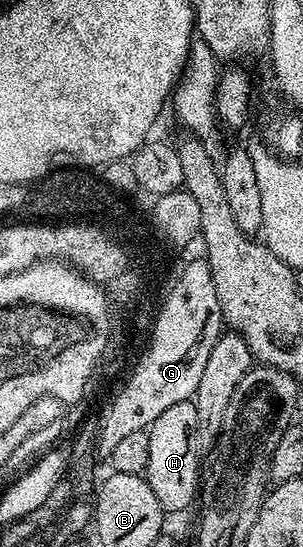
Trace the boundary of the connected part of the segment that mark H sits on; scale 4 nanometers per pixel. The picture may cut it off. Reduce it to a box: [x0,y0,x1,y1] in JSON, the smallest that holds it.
[145,401,201,513]

